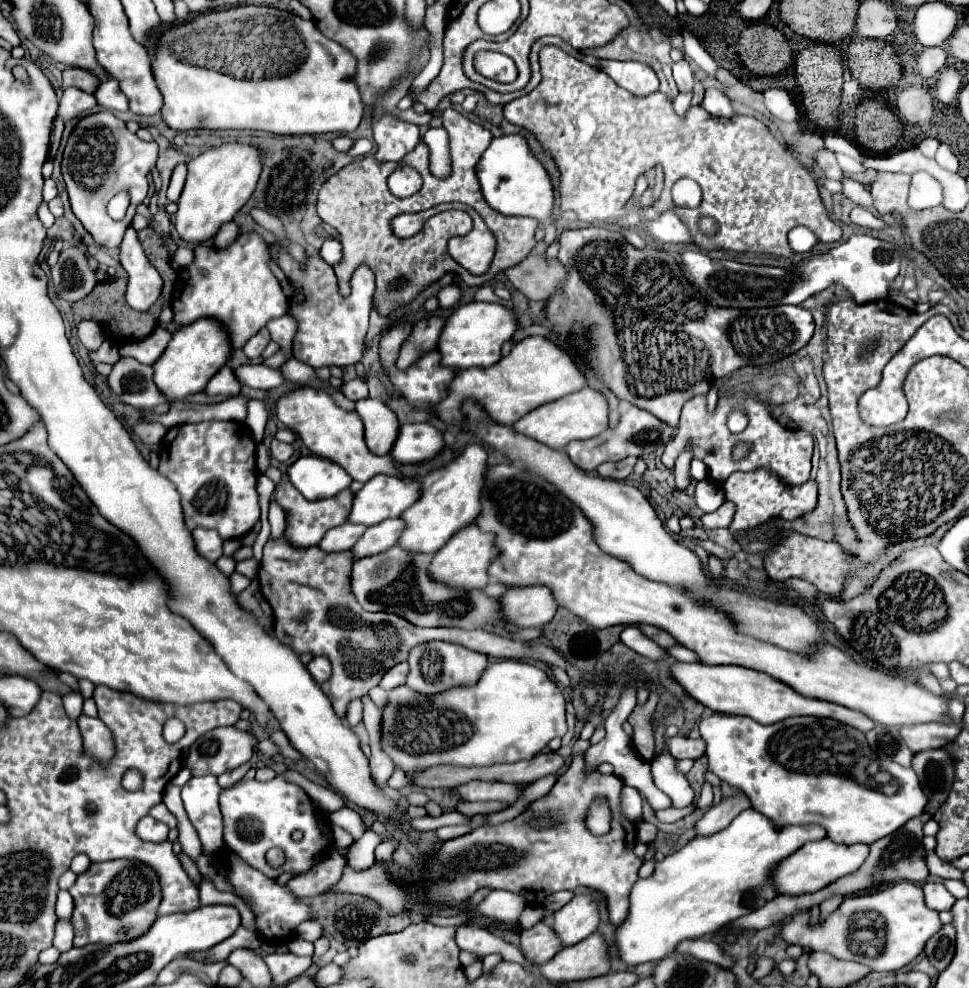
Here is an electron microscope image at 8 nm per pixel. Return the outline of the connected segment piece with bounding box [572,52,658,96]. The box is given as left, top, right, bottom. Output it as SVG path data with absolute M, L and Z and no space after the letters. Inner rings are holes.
M572 52L572 54L592 66L604 70L618 86L622 86L624 90L628 90L634 96L648 96L658 90L656 72L644 62L634 62L634 60L614 62L614 60L600 60L600 58L594 58L588 54L578 54L578 52Z

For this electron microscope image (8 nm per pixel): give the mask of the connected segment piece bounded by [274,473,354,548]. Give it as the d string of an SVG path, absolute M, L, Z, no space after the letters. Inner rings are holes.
M284 473L282 481L276 486L274 490L274 500L278 502L278 506L284 510L286 514L286 534L284 538L294 546L294 548L310 548L310 546L316 546L324 532L334 528L334 526L340 526L346 522L346 516L350 512L350 506L352 506L352 492L350 490L344 490L328 500L314 500L314 502L308 502L304 500L304 496L300 496L300 492L296 492L296 488L292 488L292 482L288 480L288 474Z

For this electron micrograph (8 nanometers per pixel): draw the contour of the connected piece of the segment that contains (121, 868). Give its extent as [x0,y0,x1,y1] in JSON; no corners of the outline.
[68,860,162,948]

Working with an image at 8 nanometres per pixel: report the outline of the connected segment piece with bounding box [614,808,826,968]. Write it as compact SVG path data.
M748 808L714 836L690 840L684 848L658 862L650 878L632 886L628 916L614 932L618 958L628 968L662 960L680 942L714 934L732 920L760 908L776 896L768 882L770 866L806 842L820 838L826 838L822 826L786 826L776 830L764 814Z

